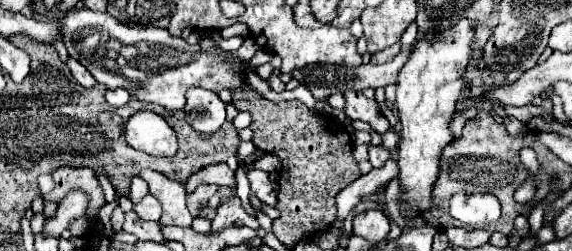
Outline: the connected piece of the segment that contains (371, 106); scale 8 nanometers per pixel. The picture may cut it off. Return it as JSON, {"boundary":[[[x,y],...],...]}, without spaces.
{"boundary":[[[346,91],[346,115],[350,119],[358,119],[358,121],[364,121],[364,123],[370,123],[372,131],[376,133],[386,133],[390,129],[390,123],[388,119],[380,113],[380,107],[376,101],[370,101],[366,99],[362,93],[358,91]]]}

